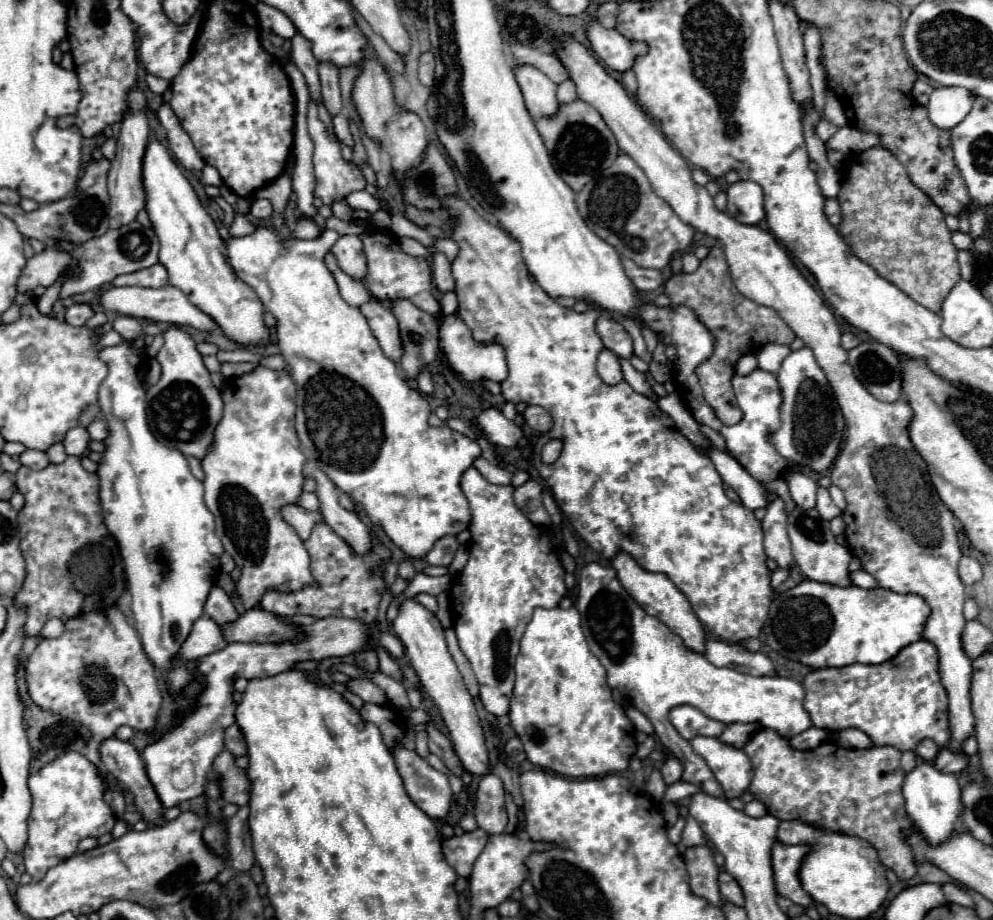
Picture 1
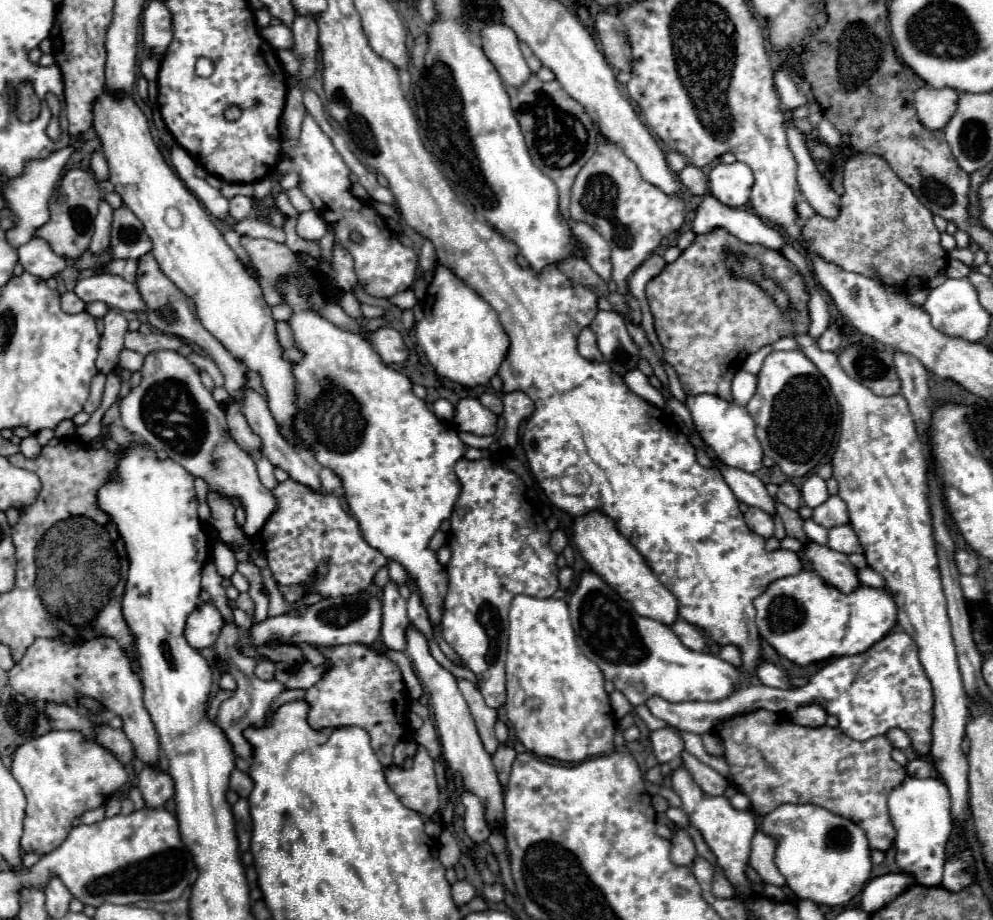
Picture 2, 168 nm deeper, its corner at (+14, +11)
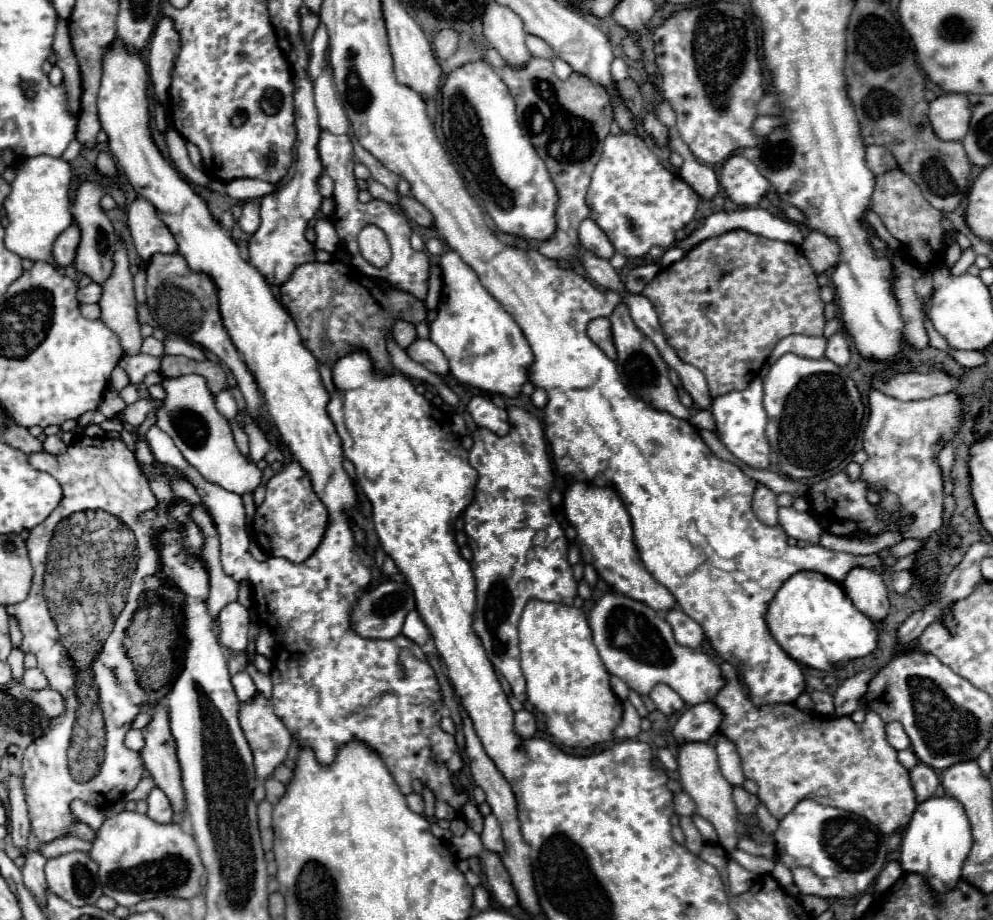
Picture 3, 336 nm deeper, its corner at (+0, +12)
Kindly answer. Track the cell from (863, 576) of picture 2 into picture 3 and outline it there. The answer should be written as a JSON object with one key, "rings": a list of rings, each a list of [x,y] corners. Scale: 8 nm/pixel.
{"rings":[[[899,571],[899,573],[893,573],[893,575],[891,575],[891,583],[893,583],[893,589],[895,589],[899,595],[907,595],[909,589],[913,587],[915,579],[913,579],[911,571]]]}

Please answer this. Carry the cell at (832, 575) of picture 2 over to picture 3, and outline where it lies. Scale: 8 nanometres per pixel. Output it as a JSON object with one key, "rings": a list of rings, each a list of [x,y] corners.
{"rings":[[[855,567],[843,581],[843,589],[853,605],[875,623],[883,623],[889,615],[889,599],[883,577],[871,569]]]}

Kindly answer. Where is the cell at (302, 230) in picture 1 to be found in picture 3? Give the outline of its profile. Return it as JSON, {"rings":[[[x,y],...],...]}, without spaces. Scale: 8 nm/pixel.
{"rings":[[[319,219],[315,225],[315,233],[317,233],[317,241],[315,247],[323,249],[327,253],[335,253],[339,247],[339,237],[335,233],[335,227],[329,219]]]}

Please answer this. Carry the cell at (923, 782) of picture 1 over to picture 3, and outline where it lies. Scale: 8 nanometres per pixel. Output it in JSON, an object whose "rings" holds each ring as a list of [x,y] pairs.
{"rings":[[[931,797],[917,805],[911,823],[903,831],[901,865],[905,873],[923,875],[927,885],[937,893],[937,899],[941,899],[943,893],[949,893],[961,879],[961,869],[971,845],[971,827],[963,805],[953,797]]]}

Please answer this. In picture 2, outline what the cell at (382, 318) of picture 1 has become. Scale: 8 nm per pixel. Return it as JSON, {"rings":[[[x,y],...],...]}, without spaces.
{"rings":[[[381,326],[371,334],[371,346],[377,350],[385,364],[403,362],[407,358],[407,348],[401,334],[393,326]]]}

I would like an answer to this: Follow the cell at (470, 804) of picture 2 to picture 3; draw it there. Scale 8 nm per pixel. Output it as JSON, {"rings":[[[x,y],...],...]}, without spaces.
{"rings":[[[493,815],[485,817],[485,829],[481,833],[483,845],[493,853],[503,853],[503,839],[501,839],[501,825]]]}

